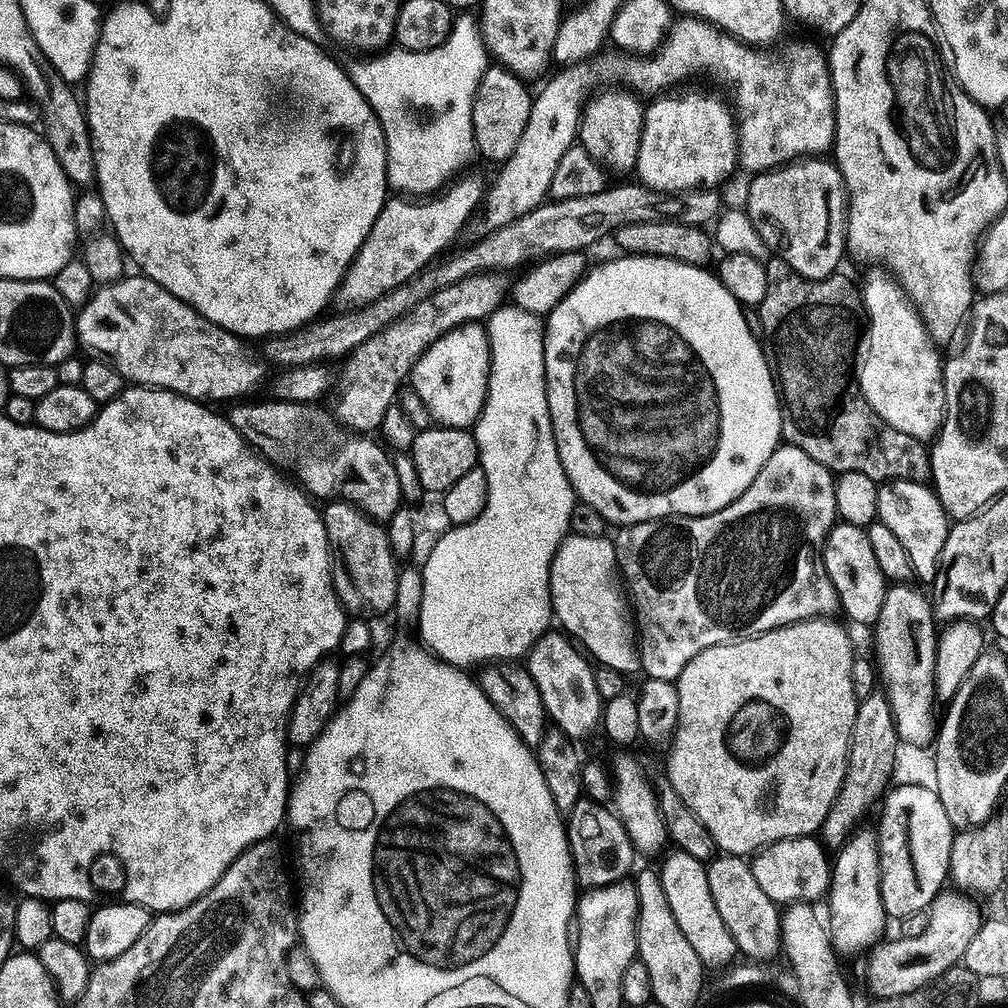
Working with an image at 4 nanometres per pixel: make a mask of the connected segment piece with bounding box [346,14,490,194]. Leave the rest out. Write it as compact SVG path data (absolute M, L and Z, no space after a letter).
M460 14L453 19L448 37L434 50L425 52L396 52L381 51L373 60L356 60L352 65L347 65L346 71L352 77L354 86L364 95L366 102L374 110L378 122L384 131L384 141L388 143L388 183L400 194L432 194L443 189L461 171L460 167L467 162L476 152L476 139L472 137L472 98L476 95L476 87L482 78L482 74L490 66L490 53L484 47L484 37L480 35L480 26L477 17L472 14Z

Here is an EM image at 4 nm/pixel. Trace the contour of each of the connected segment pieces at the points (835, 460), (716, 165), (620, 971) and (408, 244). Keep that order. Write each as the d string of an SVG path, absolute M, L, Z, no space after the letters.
M772 258L767 261L766 294L758 305L758 332L766 345L771 367L778 377L783 439L791 447L802 449L810 459L833 474L857 472L877 482L920 478L923 472L925 475L929 471L925 445L912 436L881 426L868 411L864 401L848 393L850 365L858 343L858 324L856 328L856 312L852 309L848 284L838 277L833 274L826 280L811 280L795 272L782 259Z
M708 92L664 96L644 108L644 128L634 167L639 183L659 192L715 189L738 168L738 124L734 112Z
M625 878L587 891L574 908L574 920L588 927L581 930L574 944L574 972L584 980L619 982L638 956L638 909L636 886Z
M463 176L453 179L443 191L431 198L405 198L403 195L396 194L384 201L384 209L378 214L370 234L362 242L360 249L357 250L356 259L344 271L344 278L340 281L340 287L337 288L334 297L334 304L337 304L337 309L357 309L374 303L376 299L382 298L396 287L403 286L406 281L414 278L424 268L431 265L437 257L447 253L453 247L451 244L455 242L456 235L467 226L472 211L475 208L477 211L481 207L486 195L485 182L483 183L476 176Z

